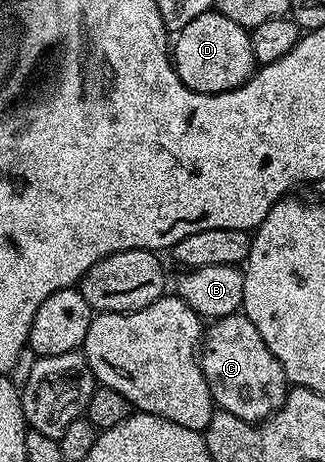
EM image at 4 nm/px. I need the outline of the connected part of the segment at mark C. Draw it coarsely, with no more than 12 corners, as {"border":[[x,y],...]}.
{"border":[[247,315],[206,327],[199,363],[216,407],[246,422],[289,383]]}

